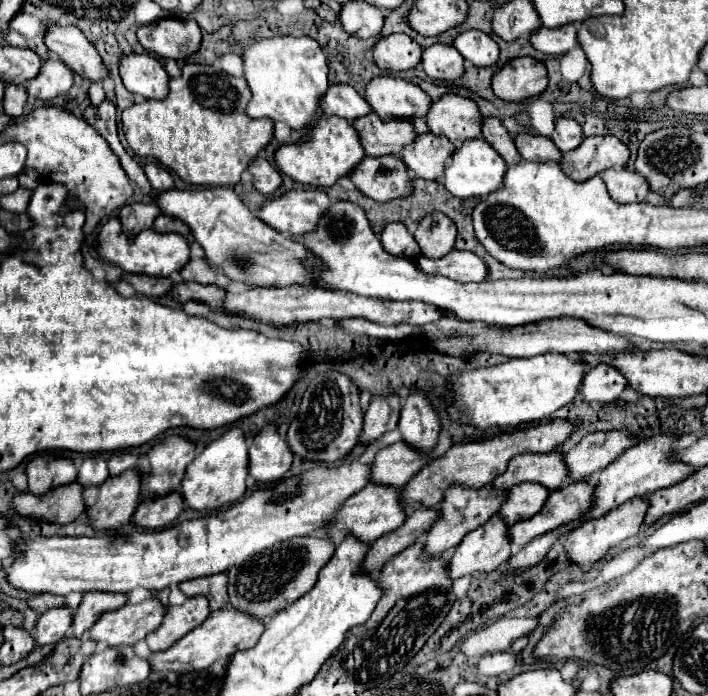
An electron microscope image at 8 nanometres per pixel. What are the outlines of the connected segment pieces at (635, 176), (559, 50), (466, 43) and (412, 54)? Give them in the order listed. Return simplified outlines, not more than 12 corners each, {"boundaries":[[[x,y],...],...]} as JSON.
{"boundaries":[[[626,168],[600,174],[622,204],[644,202],[644,176]],[[576,24],[540,28],[530,44],[542,54],[578,46]],[[480,30],[452,46],[474,66],[492,66],[498,44]],[[406,34],[376,40],[380,70],[400,72],[420,62],[422,48]]]}

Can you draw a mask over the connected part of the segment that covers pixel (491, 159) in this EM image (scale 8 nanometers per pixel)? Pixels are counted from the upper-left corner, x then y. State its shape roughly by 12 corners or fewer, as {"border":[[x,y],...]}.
{"border":[[484,138],[452,152],[442,184],[458,198],[500,188],[506,162]]}

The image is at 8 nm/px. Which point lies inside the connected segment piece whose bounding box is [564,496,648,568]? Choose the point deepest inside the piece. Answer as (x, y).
(587, 543)

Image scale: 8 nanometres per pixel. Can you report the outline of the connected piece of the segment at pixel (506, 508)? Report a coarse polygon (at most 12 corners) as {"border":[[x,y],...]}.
{"border":[[516,484],[500,514],[510,526],[540,512],[550,490]]}

